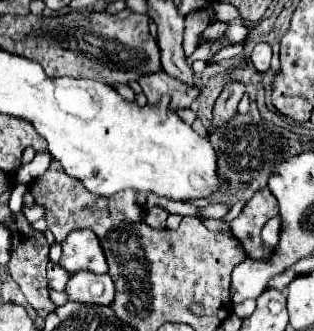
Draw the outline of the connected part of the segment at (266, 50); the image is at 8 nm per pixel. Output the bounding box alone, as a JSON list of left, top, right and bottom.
[250,43,272,73]

